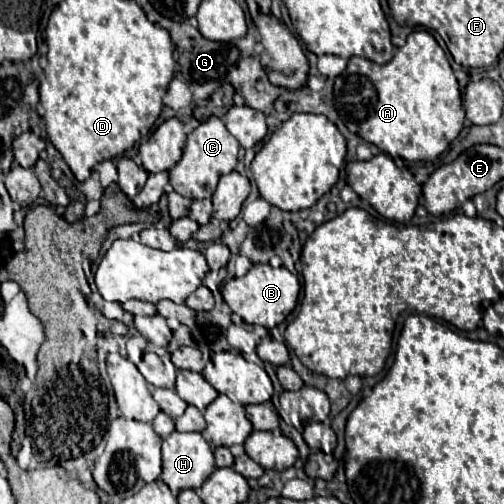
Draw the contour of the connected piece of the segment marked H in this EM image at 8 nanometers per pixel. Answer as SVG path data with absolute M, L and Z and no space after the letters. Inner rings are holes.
M174 432L162 444L162 480L172 494L192 488L198 490L216 470L210 444L200 432Z

